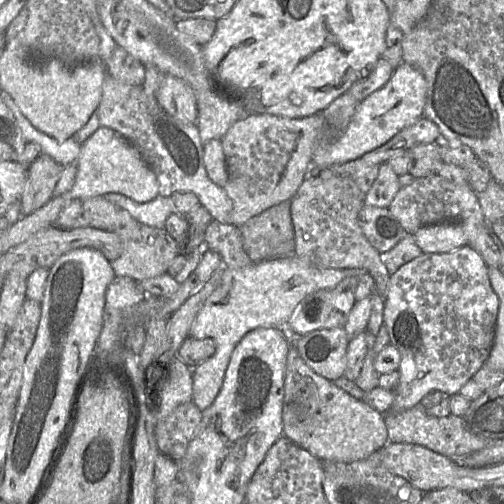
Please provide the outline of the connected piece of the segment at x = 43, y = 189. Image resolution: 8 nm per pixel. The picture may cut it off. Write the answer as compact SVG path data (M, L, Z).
M41 154L30 164L21 196L21 216L27 216L49 202L62 168L63 166L45 154Z

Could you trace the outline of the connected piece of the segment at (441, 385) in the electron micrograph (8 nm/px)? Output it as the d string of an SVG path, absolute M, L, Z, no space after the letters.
M469 246L447 253L422 253L391 275L388 294L384 300L384 324L390 344L401 354L401 363L390 411L401 412L418 406L433 391L441 391L446 396L459 393L490 355L498 310L499 299L491 287L488 266L480 254Z

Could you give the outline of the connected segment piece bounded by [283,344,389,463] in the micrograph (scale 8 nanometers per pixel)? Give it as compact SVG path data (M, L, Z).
M290 345L285 371L285 395L283 401L283 435L309 451L321 461L350 463L369 457L388 443L384 414L358 400L332 381L316 374L301 358L295 345Z

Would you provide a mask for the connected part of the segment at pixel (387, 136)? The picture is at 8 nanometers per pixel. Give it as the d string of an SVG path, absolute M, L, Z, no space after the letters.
M402 61L382 87L359 102L344 134L335 144L312 159L311 170L358 159L385 144L402 129L416 123L423 117L426 92L427 83L423 74L414 66Z

